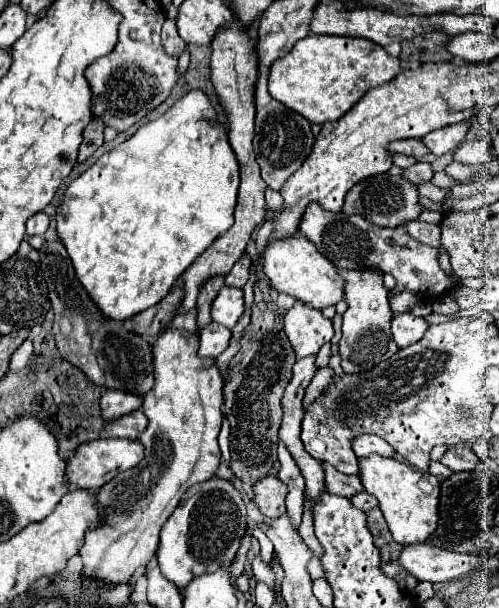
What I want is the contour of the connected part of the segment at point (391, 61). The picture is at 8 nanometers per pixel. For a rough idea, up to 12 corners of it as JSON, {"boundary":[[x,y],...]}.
{"boundary":[[308,35],[268,91],[310,123],[342,119],[400,59],[368,39]]}

